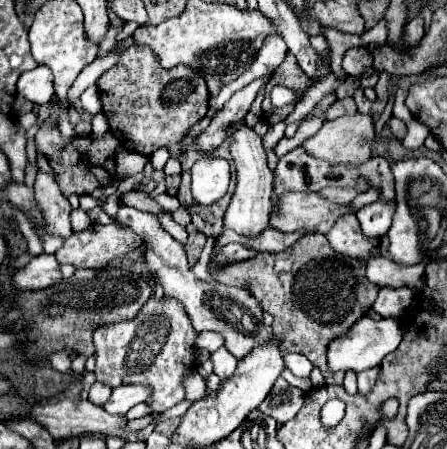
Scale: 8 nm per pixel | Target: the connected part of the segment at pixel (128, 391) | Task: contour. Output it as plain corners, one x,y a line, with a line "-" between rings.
117,386
113,388
113,394
103,404
103,408
111,414
121,414
131,410
135,404
145,402
147,398
149,398
149,388
145,386

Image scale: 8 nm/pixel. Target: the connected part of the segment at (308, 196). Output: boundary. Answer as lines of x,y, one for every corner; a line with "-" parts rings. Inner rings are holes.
317,192
287,194
281,198
281,210
273,212
269,226
281,232
303,230
327,234
345,214
355,214
351,204
331,202

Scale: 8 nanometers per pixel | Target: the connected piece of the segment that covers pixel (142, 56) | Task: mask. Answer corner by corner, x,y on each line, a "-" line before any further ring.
129,46
121,62
101,74
97,80
103,114
113,134
127,146
127,150
151,156
157,148
165,146
173,158
183,156
183,140
189,130
201,122
209,106
209,90
205,80
187,66
173,70
161,68
149,46

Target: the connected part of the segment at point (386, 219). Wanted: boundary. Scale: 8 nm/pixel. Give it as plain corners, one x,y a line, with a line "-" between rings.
377,200
377,202
367,204
361,210
357,210
357,218
359,218
365,234
385,236
391,226
395,208
397,208
395,200

